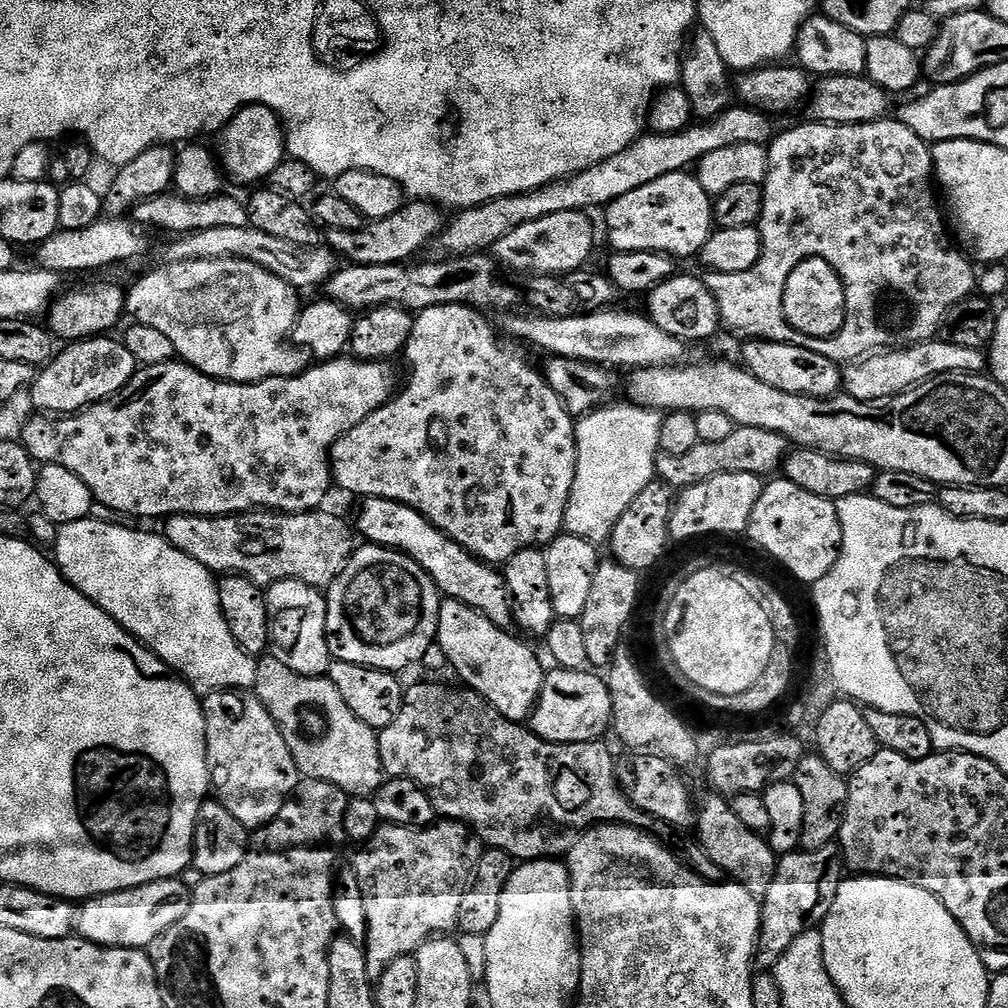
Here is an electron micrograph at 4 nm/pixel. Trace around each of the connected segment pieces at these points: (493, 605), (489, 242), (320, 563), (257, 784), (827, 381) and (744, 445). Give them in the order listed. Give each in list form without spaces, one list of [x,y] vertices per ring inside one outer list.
[[[369,496],[361,504],[364,505],[360,508],[360,517],[354,520],[354,524],[359,535],[361,532],[367,543],[381,544],[384,548],[395,548],[398,552],[405,552],[410,558],[414,558],[414,562],[418,562],[418,566],[422,566],[422,570],[426,570],[426,574],[432,576],[433,582],[447,599],[457,600],[474,610],[478,610],[483,616],[490,618],[490,622],[494,622],[494,626],[505,630],[513,627],[512,602],[508,599],[508,587],[504,584],[503,575],[493,565],[486,564],[484,561],[476,559],[475,556],[471,556],[466,549],[458,546],[458,542],[454,542],[446,533],[439,532],[435,525],[418,510],[414,510],[402,502]]]
[[[735,106],[717,114],[713,120],[693,122],[680,132],[664,134],[652,132],[641,134],[632,144],[590,166],[581,172],[574,172],[562,180],[551,180],[546,186],[535,188],[529,192],[519,192],[513,196],[494,198],[485,204],[475,204],[473,208],[461,208],[456,216],[447,221],[434,240],[441,253],[449,257],[465,256],[479,250],[491,249],[504,235],[526,222],[534,222],[544,218],[546,214],[558,212],[579,212],[603,209],[613,204],[622,194],[630,194],[630,190],[638,190],[638,186],[646,186],[646,182],[654,182],[666,174],[674,174],[691,169],[700,163],[700,159],[722,146],[734,146],[754,142],[769,145],[777,135],[778,128],[772,125],[773,117],[758,108]]]
[[[257,510],[254,512],[235,512],[232,516],[180,516],[178,523],[184,527],[185,536],[184,541],[182,541],[184,552],[190,554],[190,558],[202,562],[202,566],[209,568],[214,574],[245,576],[261,586],[267,586],[279,580],[304,580],[310,586],[324,590],[327,589],[329,584],[334,582],[334,578],[338,578],[338,574],[342,574],[346,562],[351,558],[354,551],[354,543],[352,544],[352,532],[354,536],[353,525],[349,523],[349,521],[348,525],[342,517],[335,516],[332,512],[324,511],[325,510],[315,510],[313,512],[273,512],[271,510]]]
[[[221,690],[203,697],[206,718],[208,779],[219,800],[249,830],[273,823],[289,796],[296,790],[296,763],[282,738],[282,730],[270,718],[270,710],[252,690]]]
[[[745,339],[743,344],[743,367],[752,372],[760,382],[766,382],[766,386],[774,386],[776,390],[786,390],[788,394],[799,396],[834,396],[841,391],[841,365],[810,350],[802,342]]]
[[[738,426],[734,434],[728,435],[723,442],[700,442],[686,454],[657,452],[656,476],[674,490],[706,482],[718,474],[754,474],[768,478],[781,471],[789,451],[790,441],[774,430],[762,430],[758,426]]]

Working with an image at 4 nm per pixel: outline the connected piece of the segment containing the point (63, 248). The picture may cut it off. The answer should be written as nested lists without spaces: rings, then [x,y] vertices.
[[[101,218],[85,229],[58,230],[53,236],[41,241],[35,249],[35,263],[47,272],[92,272],[119,260],[132,260],[144,252],[145,233],[131,219]]]

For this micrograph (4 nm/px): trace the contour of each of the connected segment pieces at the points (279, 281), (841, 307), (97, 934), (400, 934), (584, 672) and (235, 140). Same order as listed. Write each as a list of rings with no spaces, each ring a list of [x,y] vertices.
[[[241,256],[189,259],[176,261],[173,264],[164,262],[161,265],[161,268],[156,268],[153,272],[146,273],[132,289],[130,287],[127,289],[126,312],[129,317],[132,315],[131,319],[135,323],[154,326],[154,330],[166,334],[166,338],[170,338],[170,342],[174,342],[174,350],[177,357],[183,360],[185,364],[196,368],[202,374],[213,376],[216,380],[229,380],[231,384],[253,384],[271,376],[297,376],[299,372],[303,372],[305,368],[309,367],[309,353],[305,349],[298,348],[295,344],[289,342],[292,335],[292,327],[296,324],[296,317],[300,315],[302,300],[296,297],[299,296],[297,289],[293,288],[282,277],[274,275],[270,270],[250,260],[244,260]]]
[[[821,256],[804,259],[790,272],[783,290],[783,313],[790,322],[793,331],[799,335],[824,339],[833,336],[845,324],[845,310],[848,300],[845,298],[844,283],[840,275]]]
[[[183,879],[155,880],[125,892],[111,892],[109,896],[98,896],[79,905],[76,913],[75,935],[104,948],[147,949],[178,918],[186,918],[186,910],[192,905],[192,888],[183,884]]]
[[[441,819],[427,828],[384,824],[370,839],[363,841],[361,848],[364,849],[357,854],[354,867],[358,886],[362,886],[362,899],[366,901],[366,970],[370,978],[378,982],[394,958],[413,955],[433,934],[448,934],[451,928],[457,927],[462,898],[474,879],[482,844],[467,824]]]
[[[552,666],[544,673],[542,690],[532,707],[530,727],[532,733],[547,744],[573,744],[594,742],[612,727],[612,695],[607,679],[596,670],[561,668]]]
[[[246,104],[232,113],[227,124],[220,129],[218,139],[218,159],[223,171],[240,184],[259,185],[267,181],[268,176],[274,174],[274,170],[278,170],[278,166],[286,159],[286,133],[283,123],[276,112],[264,104]]]

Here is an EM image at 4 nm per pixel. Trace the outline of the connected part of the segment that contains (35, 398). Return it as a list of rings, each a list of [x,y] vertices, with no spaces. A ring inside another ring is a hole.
[[[108,334],[89,336],[86,340],[74,340],[67,346],[61,347],[56,355],[39,369],[38,375],[30,385],[32,404],[36,407],[35,411],[40,414],[82,412],[91,404],[97,404],[114,394],[118,394],[118,390],[122,390],[122,386],[126,386],[126,382],[130,382],[130,378],[136,373],[138,365],[134,354],[130,354],[130,350],[126,350],[123,339],[111,340],[112,338]]]

